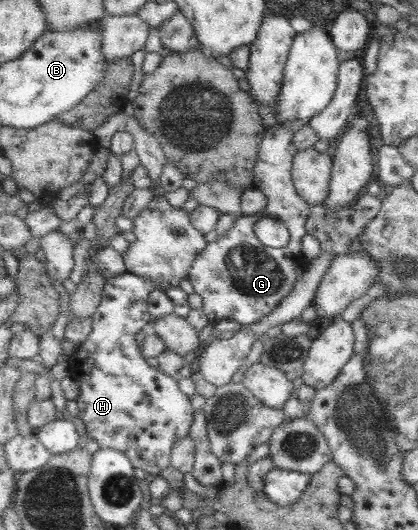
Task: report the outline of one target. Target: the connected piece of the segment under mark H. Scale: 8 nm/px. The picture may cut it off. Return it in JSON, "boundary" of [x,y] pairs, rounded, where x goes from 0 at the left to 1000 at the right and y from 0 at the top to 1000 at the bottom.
{"boundary":[[[294,515],[282,523],[258,526],[256,536],[249,543],[249,553],[239,570],[239,577],[232,589],[220,596],[225,615],[215,636],[206,643],[189,647],[184,660],[160,679],[167,692],[167,708],[172,717],[187,725],[191,743],[179,751],[187,762],[187,789],[194,791],[203,800],[211,815],[232,828],[242,847],[275,847],[294,851],[321,874],[323,883],[337,883],[352,892],[376,896],[409,881],[409,855],[419,838],[426,830],[447,826],[457,815],[464,800],[464,779],[469,777],[467,768],[459,764],[457,753],[431,734],[426,713],[416,713],[395,706],[388,698],[356,691],[352,679],[347,679],[344,664],[340,657],[328,653],[328,630],[337,625],[347,625],[359,615],[361,592],[352,589],[356,581],[356,566],[361,562],[361,551],[371,551],[378,545],[378,536],[371,530],[359,530],[359,525],[340,523],[330,517]]]}

